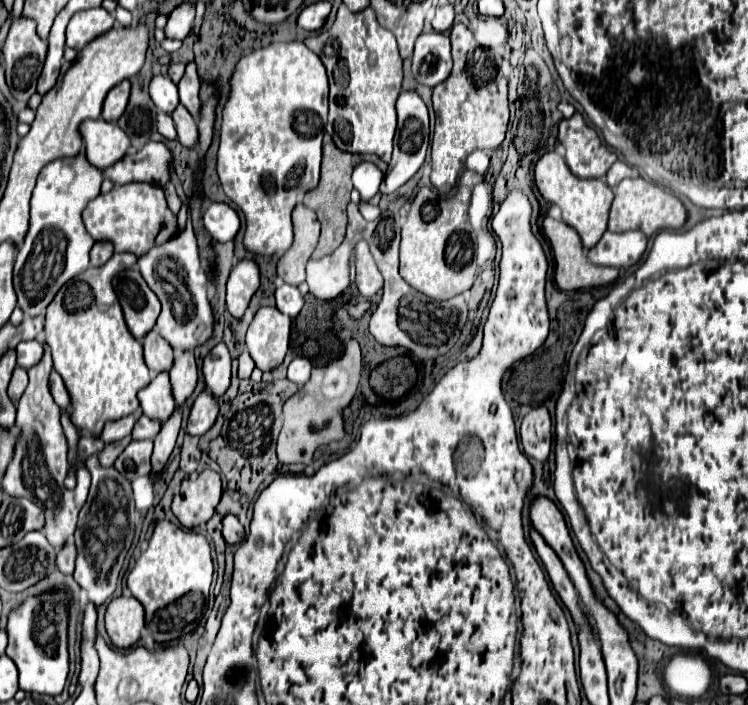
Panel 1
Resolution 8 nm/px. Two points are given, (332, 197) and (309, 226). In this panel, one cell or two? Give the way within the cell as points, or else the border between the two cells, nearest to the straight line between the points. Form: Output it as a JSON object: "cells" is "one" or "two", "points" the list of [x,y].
{"cells":"two","points":[[301,202],[317,213],[321,223],[320,238],[313,252],[312,259]]}

